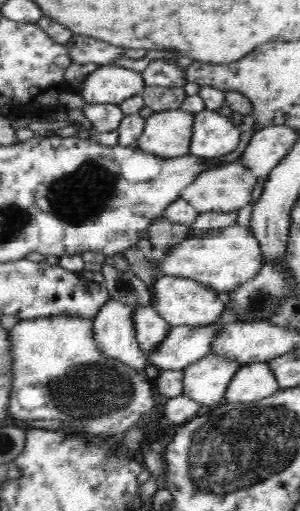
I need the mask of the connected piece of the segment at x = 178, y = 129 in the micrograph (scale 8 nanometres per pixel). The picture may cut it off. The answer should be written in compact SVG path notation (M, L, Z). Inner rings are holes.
M182 109L153 112L147 119L135 147L163 158L187 155L193 136L195 114Z

